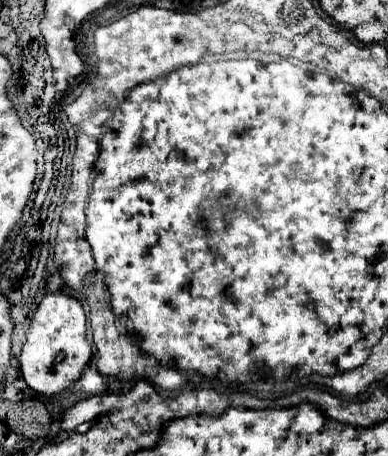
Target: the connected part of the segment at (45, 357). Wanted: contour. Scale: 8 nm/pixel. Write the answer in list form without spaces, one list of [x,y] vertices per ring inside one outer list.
[[[65,293],[45,295],[31,315],[27,341],[19,357],[25,383],[35,393],[55,395],[81,377],[89,357],[91,345],[87,341],[87,317],[81,301]]]

